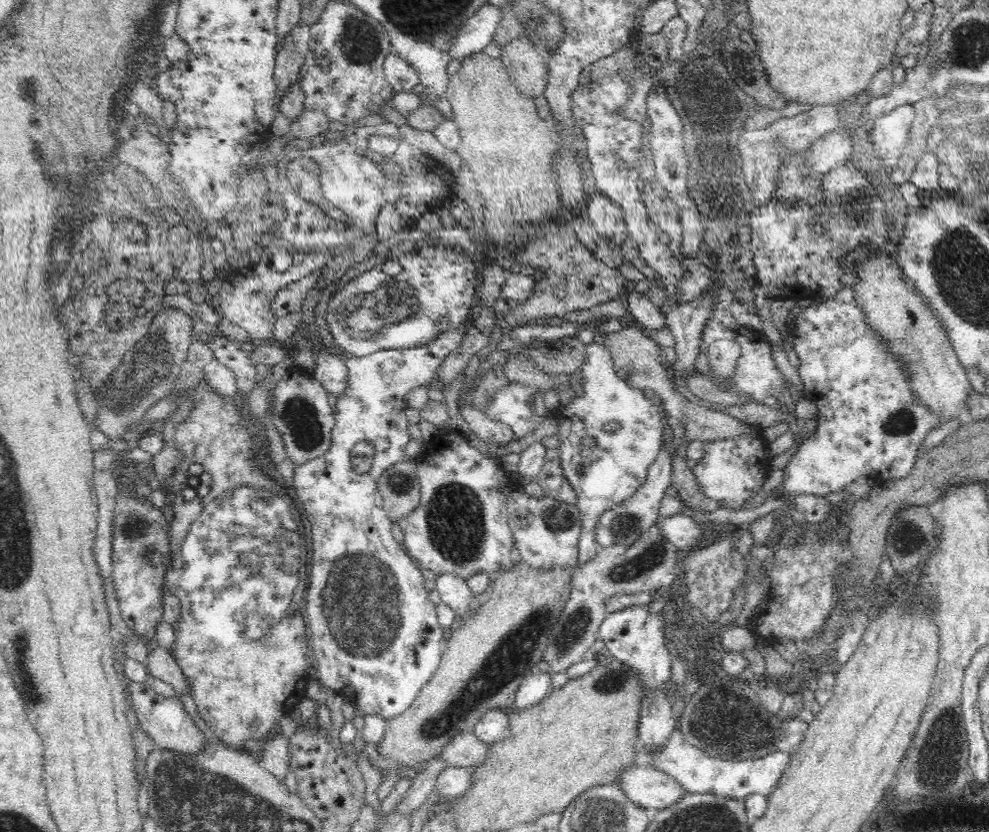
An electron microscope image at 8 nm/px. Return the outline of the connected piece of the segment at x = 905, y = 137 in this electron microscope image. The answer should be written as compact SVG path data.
M903 105L886 113L873 123L870 140L884 170L896 168L900 155L909 141L910 126L915 120L912 105Z

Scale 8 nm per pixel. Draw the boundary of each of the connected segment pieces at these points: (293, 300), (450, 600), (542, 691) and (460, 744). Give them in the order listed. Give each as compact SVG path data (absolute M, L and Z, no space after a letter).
M322 269L315 270L302 280L291 282L288 286L281 288L276 298L272 300L272 313L276 318L300 311L306 294L318 284L320 276L322 276Z
M444 574L436 579L435 590L438 591L444 605L448 605L456 614L457 618L462 617L470 606L474 594L468 587L467 579L458 575Z
M537 671L521 680L514 701L518 711L538 704L548 696L552 691L551 676L548 672Z
M462 732L458 736L454 736L452 740L448 741L440 754L436 757L442 757L444 761L448 761L448 766L453 767L476 767L480 766L486 760L486 752L490 748L490 743L481 741L473 732Z

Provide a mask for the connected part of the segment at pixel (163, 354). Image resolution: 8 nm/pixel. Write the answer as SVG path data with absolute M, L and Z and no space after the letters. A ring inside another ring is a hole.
M163 306L153 318L149 331L125 355L109 381L97 392L97 417L95 426L110 439L122 438L131 424L140 424L156 402L166 398L174 388L182 364L194 342L192 325L194 318L179 308Z

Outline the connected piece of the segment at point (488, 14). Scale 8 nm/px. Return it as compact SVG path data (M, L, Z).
M483 4L482 8L479 8L472 18L467 18L462 28L458 30L449 51L451 59L462 60L471 53L486 50L493 42L501 20L500 8Z

